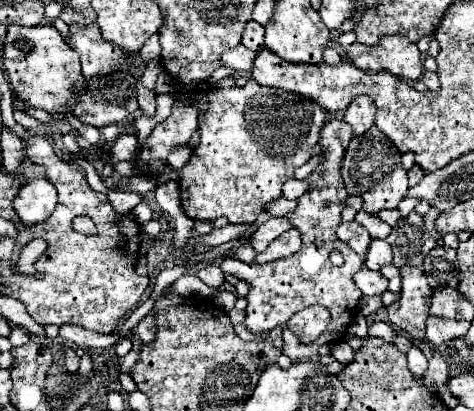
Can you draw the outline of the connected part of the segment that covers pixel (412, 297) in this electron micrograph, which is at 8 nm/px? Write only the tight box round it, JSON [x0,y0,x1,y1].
[387,267,431,341]

